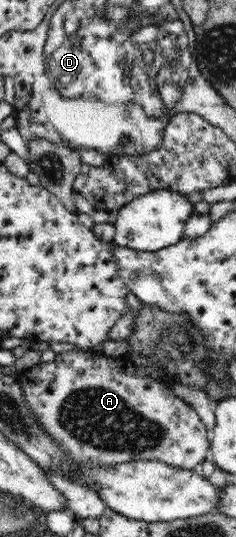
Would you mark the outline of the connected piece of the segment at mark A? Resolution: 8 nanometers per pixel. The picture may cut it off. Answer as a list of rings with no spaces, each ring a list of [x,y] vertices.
[[[74,348],[57,353],[53,360],[41,362],[17,374],[17,379],[35,417],[73,460],[101,466],[135,459],[157,459],[173,467],[197,471],[206,460],[210,442],[205,424],[197,412],[175,395],[169,383],[141,375],[134,363],[126,364],[120,358],[106,357],[102,352]]]

